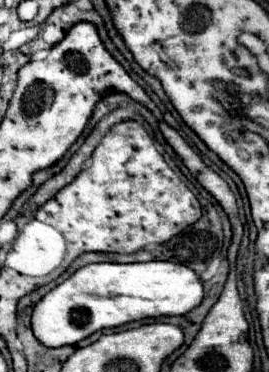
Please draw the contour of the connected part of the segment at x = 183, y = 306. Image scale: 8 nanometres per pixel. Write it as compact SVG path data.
M173 261L145 263L89 263L61 285L53 287L33 309L31 329L45 347L75 345L95 331L119 327L147 317L185 315L203 299L199 275Z

